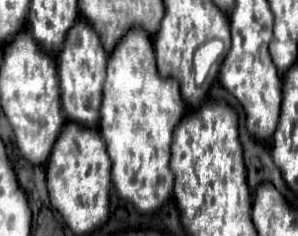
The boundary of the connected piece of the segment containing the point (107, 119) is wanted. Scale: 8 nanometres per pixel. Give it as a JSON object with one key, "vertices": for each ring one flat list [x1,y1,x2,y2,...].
{"vertices":[[132,32,120,40,120,48,108,56,108,76,102,98,100,134,112,158,112,184,120,198,132,202,138,212,158,210,170,196,174,176,168,166,176,124,186,114,176,80,160,80,154,48,144,32]]}

